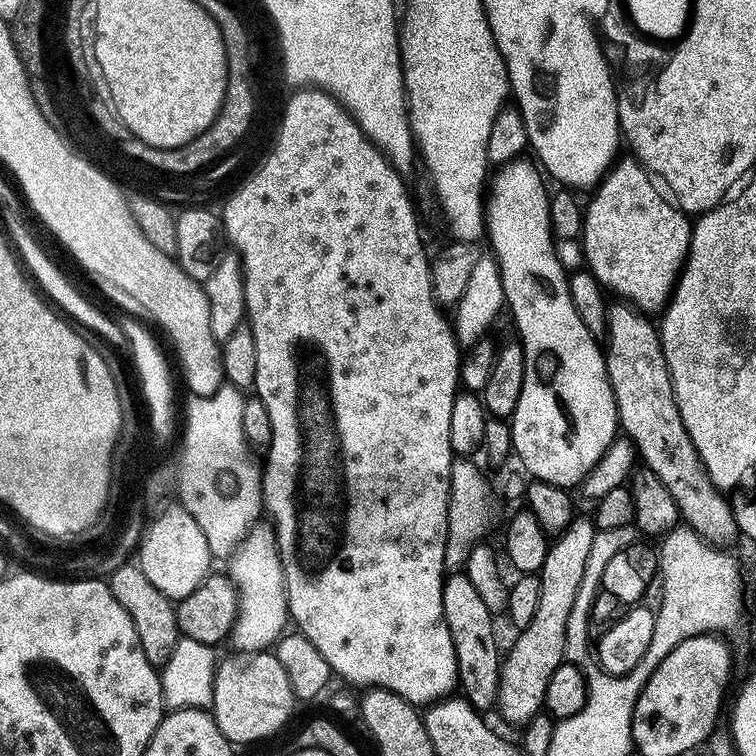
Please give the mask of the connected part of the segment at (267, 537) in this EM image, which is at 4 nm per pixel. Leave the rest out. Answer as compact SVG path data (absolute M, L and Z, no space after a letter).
M253 526L243 542L227 561L227 575L232 577L240 609L232 627L230 644L237 653L262 652L271 649L290 624L288 599L284 589L284 567L276 549L276 534L271 527Z

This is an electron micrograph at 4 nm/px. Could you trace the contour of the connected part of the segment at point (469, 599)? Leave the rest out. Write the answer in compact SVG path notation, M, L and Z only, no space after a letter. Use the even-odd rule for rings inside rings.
M467 571L449 575L442 590L442 610L446 618L446 626L450 630L450 642L454 642L454 654L458 662L458 688L463 699L473 708L485 710L496 703L496 695L500 689L500 666L502 648L496 645L496 636L492 633L492 613L482 602L482 594L474 590L474 582L470 582Z

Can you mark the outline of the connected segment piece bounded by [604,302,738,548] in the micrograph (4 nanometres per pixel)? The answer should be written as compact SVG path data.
M614 302L608 307L606 333L608 344L605 343L604 353L608 381L615 398L617 423L621 431L635 445L641 463L654 473L666 490L672 494L681 521L708 543L715 544L717 547L727 547L728 543L738 536L735 511L731 503L726 502L723 497L725 495L713 486L708 471L705 470L692 439L689 438L689 432L678 413L673 380L670 378L669 367L666 366L664 351L661 350L659 329L653 321L651 323L649 320L651 319L645 313L626 302Z

